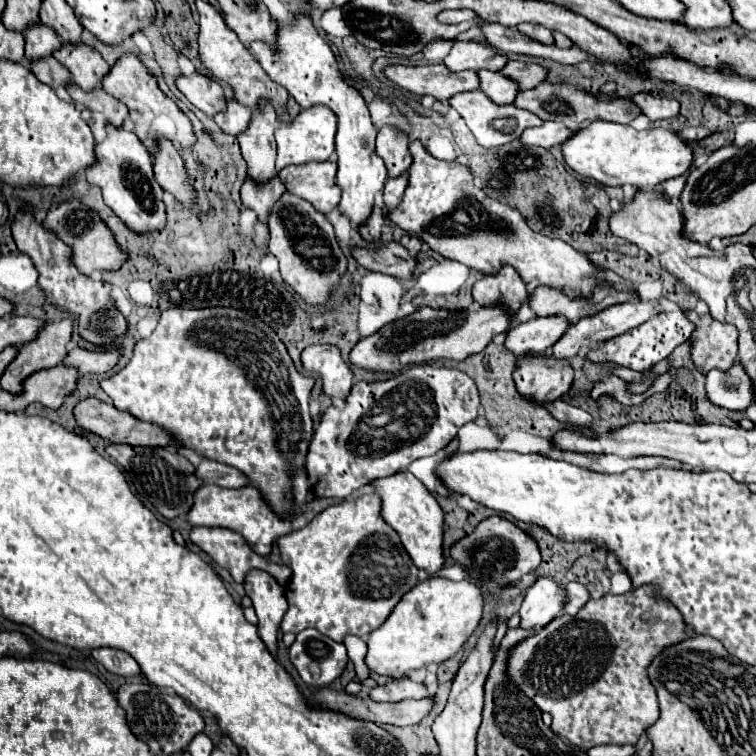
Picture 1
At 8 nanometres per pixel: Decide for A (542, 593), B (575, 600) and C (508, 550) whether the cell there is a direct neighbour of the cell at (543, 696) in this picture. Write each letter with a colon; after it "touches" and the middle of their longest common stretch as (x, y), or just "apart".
A: touches (548, 622)
B: touches (578, 610)
C: apart

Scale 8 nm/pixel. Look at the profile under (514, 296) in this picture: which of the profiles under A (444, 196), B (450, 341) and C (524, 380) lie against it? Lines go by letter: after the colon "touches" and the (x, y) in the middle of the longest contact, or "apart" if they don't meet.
A: touches (513, 268)
B: touches (496, 304)
C: apart

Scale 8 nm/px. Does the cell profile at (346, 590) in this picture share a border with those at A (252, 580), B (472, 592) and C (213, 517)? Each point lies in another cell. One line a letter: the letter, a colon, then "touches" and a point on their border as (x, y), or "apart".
A: touches (287, 606)
B: touches (391, 610)
C: touches (283, 535)

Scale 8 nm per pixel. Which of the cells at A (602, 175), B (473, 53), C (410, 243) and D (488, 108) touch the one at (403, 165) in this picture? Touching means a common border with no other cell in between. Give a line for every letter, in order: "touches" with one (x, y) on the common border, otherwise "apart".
A: apart
B: apart
C: apart
D: apart

